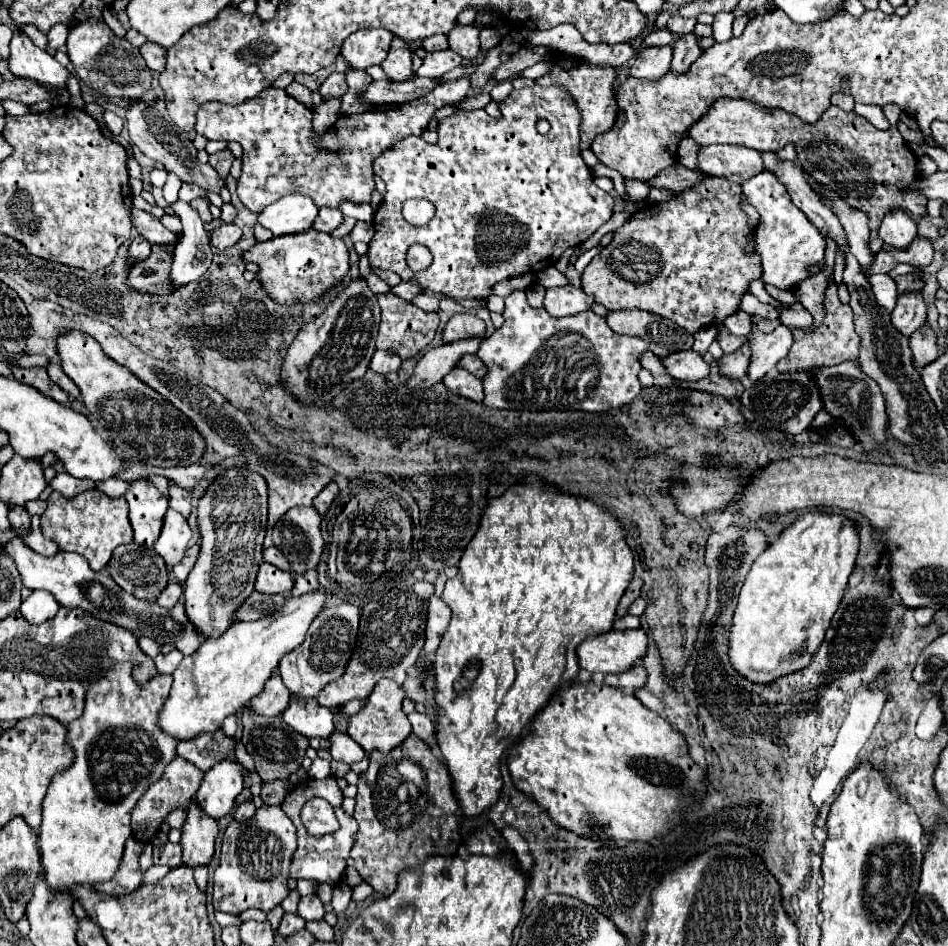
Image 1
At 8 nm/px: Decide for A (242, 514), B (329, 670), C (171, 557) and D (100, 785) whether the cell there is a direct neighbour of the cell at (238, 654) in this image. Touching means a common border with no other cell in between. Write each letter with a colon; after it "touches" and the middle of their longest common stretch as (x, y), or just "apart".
A: touches (221, 633)
B: touches (303, 639)
C: apart
D: touches (162, 709)

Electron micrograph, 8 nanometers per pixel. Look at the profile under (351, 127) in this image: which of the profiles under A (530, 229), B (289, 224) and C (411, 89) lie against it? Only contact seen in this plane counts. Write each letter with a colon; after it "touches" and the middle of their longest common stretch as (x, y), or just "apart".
A: touches (391, 149)
B: touches (292, 193)
C: touches (417, 97)

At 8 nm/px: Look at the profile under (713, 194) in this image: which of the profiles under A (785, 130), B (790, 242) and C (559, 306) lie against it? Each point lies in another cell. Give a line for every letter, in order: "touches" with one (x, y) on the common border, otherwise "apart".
A: apart
B: touches (760, 263)
C: touches (588, 293)

